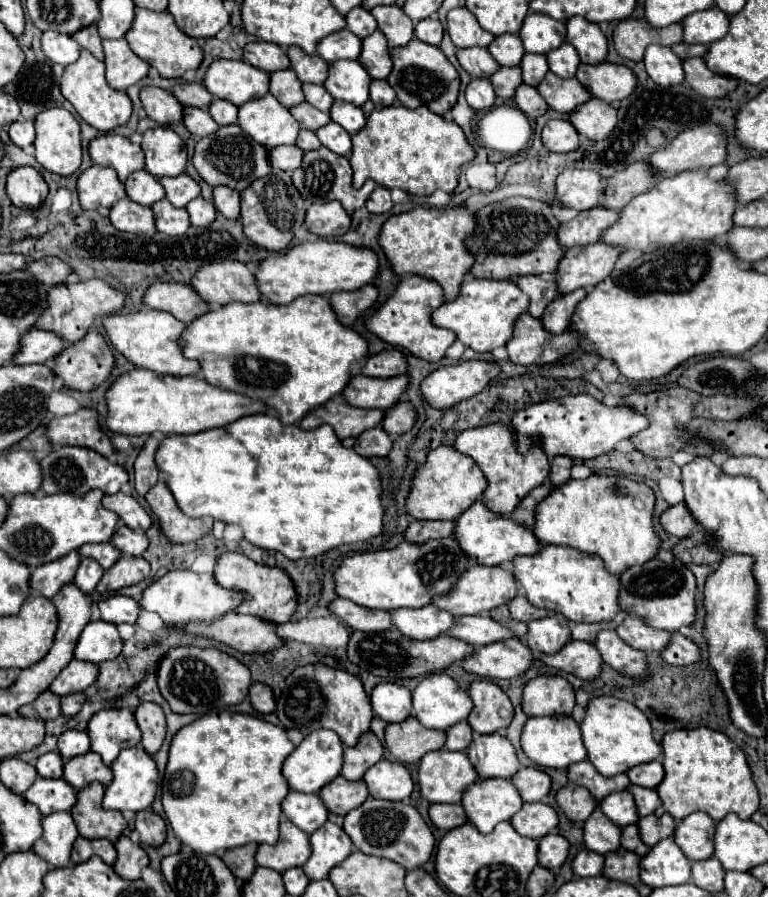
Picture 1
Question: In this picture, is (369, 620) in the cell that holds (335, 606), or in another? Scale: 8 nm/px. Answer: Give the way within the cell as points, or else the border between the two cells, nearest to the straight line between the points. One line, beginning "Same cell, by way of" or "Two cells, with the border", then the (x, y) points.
Same cell, by way of (359, 613)

